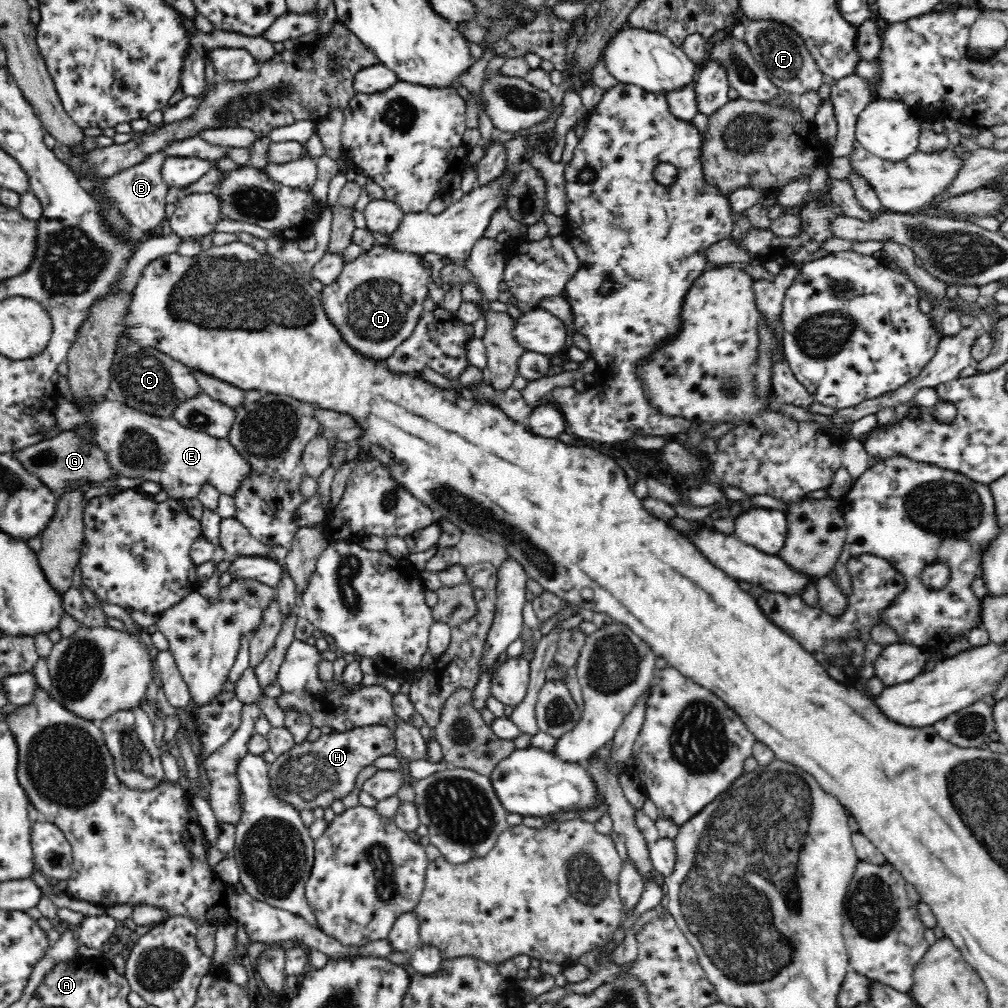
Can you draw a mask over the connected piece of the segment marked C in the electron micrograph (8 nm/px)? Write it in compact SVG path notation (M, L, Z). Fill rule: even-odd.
M140 341L124 342L124 346L116 345L110 373L109 398L122 401L136 410L167 419L172 416L174 407L190 395L199 393L194 377L190 374L188 366L180 360L162 352L154 345L146 345Z

